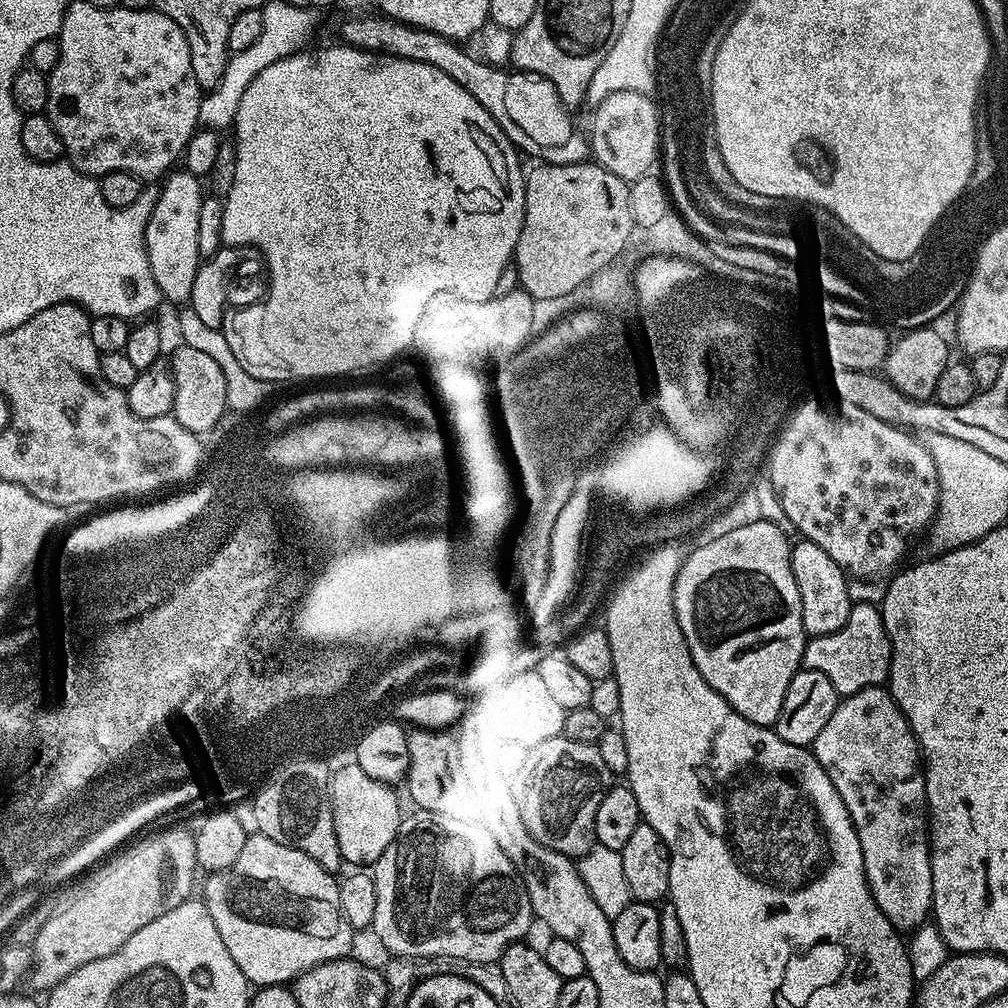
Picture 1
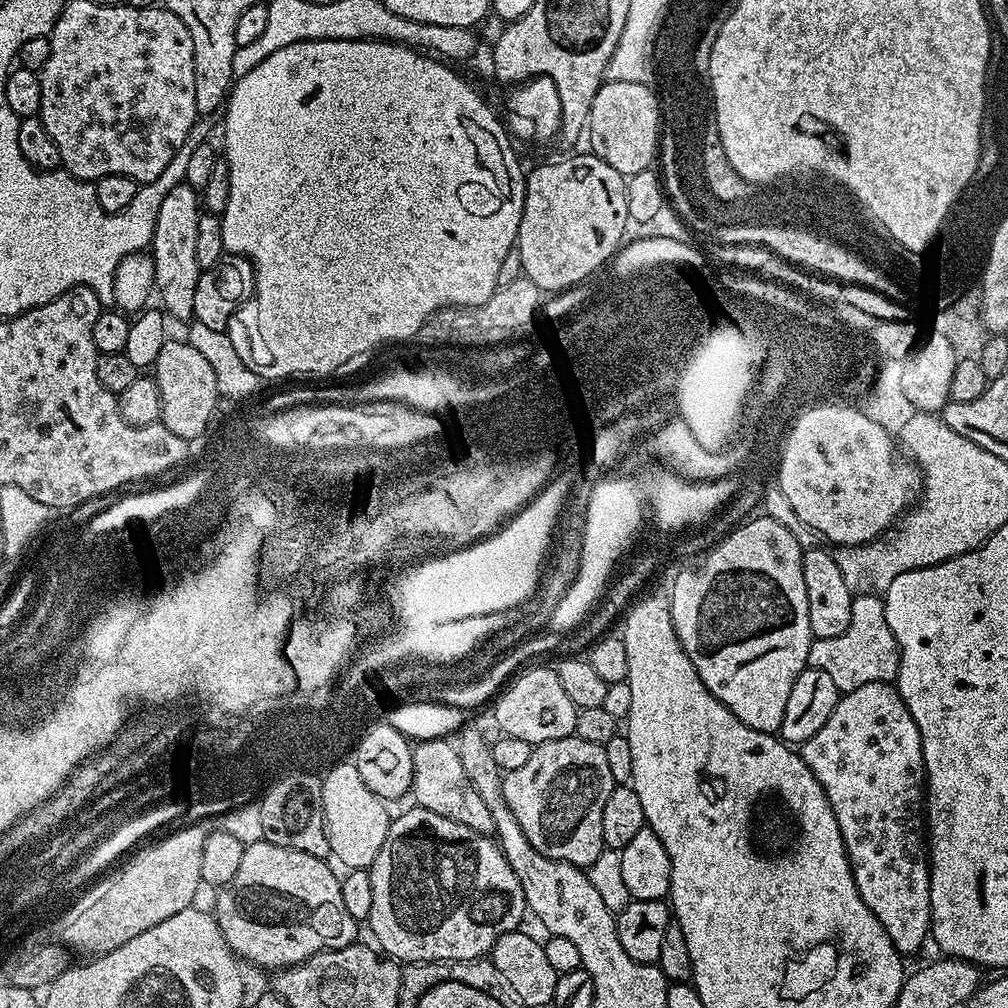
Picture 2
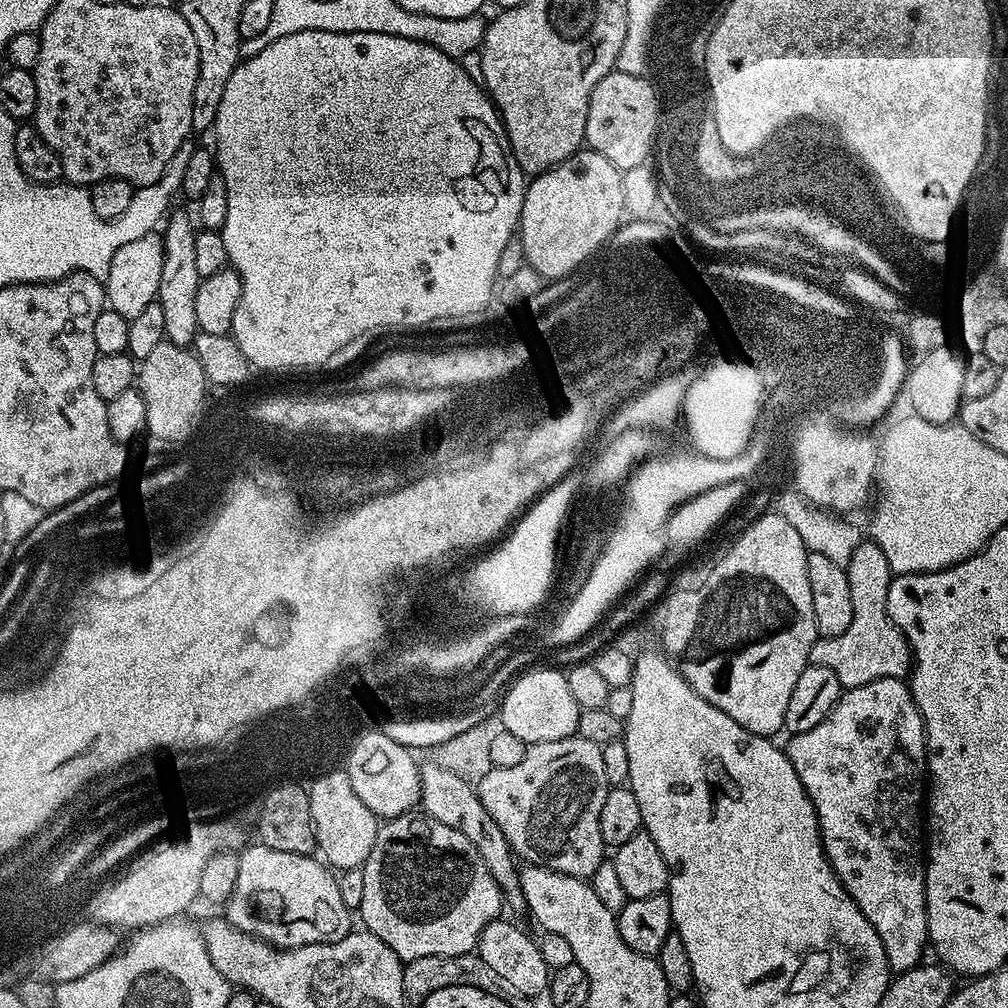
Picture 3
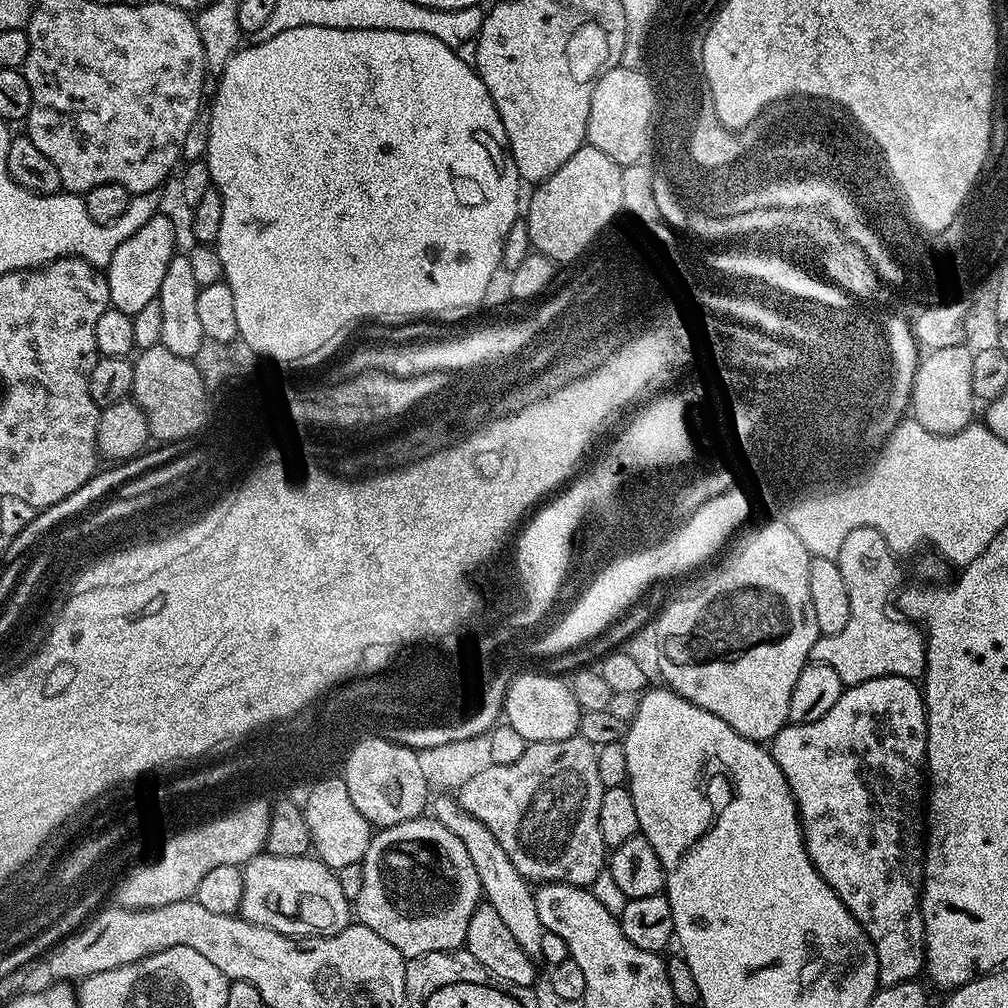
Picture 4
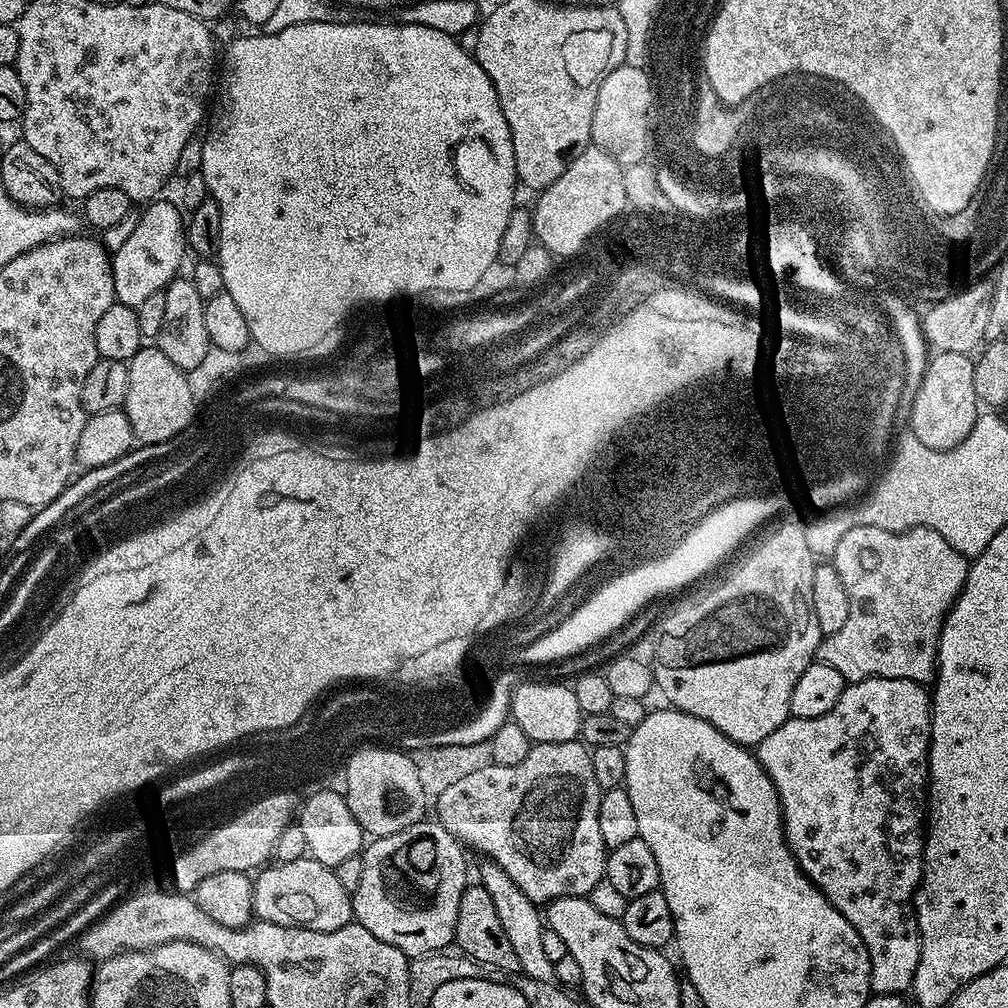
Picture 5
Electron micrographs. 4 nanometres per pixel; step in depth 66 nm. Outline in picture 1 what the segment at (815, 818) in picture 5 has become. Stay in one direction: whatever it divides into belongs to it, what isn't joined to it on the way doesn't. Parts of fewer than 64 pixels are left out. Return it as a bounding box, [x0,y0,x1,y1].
[810,687,932,933]

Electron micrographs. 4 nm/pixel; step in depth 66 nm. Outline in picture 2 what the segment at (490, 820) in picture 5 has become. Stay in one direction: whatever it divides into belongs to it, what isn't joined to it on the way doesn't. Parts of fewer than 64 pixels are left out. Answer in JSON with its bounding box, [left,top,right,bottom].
[500,734,614,870]

